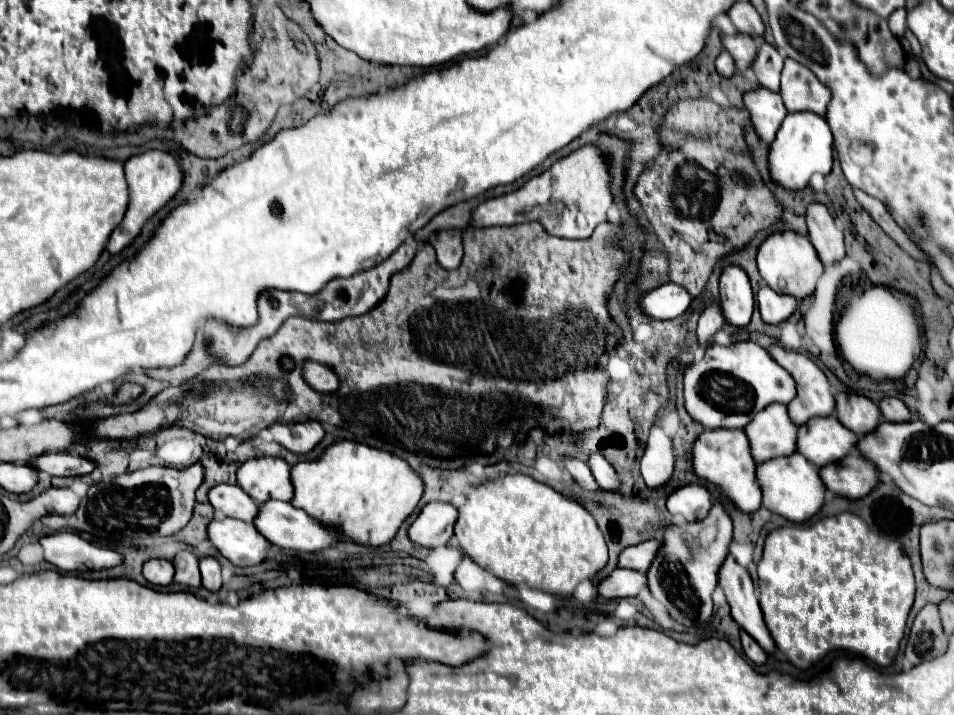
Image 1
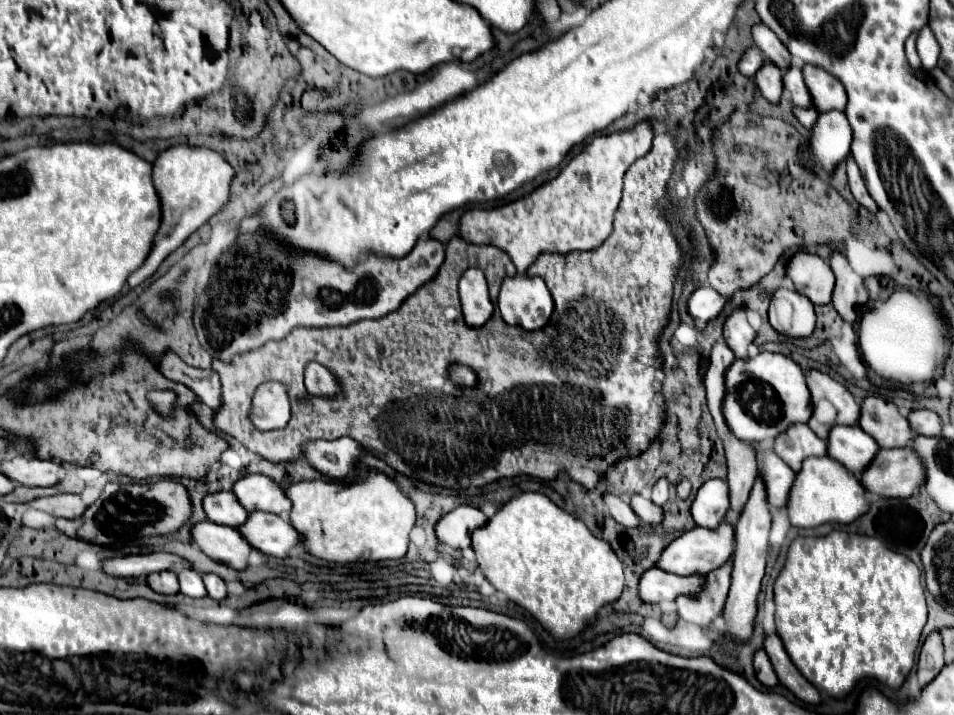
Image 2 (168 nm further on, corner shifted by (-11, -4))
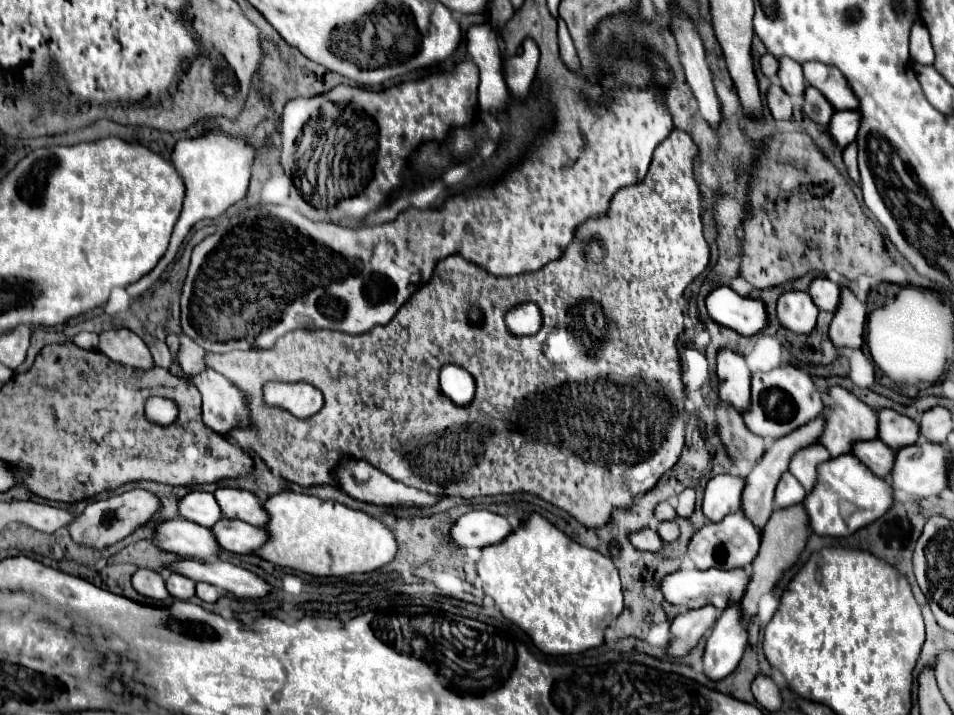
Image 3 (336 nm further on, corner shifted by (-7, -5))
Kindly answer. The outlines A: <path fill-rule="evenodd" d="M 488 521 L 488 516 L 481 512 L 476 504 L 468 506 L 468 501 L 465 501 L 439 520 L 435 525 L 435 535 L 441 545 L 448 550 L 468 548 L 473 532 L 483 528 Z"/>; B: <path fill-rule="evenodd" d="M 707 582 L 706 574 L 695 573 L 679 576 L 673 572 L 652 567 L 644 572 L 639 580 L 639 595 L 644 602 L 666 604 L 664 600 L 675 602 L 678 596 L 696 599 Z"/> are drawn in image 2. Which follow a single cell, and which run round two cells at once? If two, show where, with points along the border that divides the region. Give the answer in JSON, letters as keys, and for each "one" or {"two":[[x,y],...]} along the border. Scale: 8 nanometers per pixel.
{"A":"one","B":"one"}

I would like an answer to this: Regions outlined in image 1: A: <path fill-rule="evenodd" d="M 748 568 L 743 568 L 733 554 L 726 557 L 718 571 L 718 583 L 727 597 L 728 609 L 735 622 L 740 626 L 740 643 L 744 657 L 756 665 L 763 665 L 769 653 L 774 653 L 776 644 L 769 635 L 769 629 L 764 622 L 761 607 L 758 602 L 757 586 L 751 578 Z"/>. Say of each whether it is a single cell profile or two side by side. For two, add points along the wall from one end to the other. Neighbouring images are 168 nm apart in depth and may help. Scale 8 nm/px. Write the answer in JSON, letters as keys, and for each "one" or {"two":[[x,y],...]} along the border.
{"A":{"two":[[740,629],[744,629],[768,653]]}}

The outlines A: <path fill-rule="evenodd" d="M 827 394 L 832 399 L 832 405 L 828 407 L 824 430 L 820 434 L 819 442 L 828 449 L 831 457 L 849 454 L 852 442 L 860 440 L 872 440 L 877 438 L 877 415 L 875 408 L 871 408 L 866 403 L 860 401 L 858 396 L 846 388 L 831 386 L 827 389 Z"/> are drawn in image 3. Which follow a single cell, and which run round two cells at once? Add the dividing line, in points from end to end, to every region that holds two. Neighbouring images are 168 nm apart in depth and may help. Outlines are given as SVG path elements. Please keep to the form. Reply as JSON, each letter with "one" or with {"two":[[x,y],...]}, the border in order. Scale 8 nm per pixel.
{"A":"one"}

